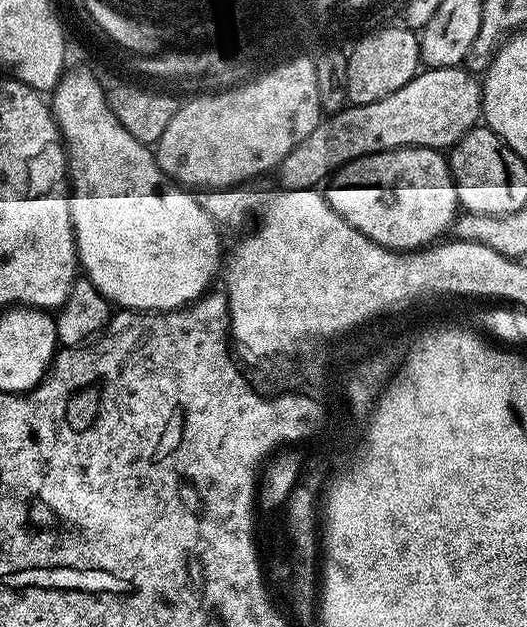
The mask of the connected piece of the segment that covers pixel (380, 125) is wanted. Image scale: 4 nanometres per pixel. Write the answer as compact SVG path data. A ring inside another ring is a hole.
M427 67L397 93L381 101L348 105L324 118L277 168L280 188L318 188L323 178L334 176L339 168L355 159L399 147L433 147L450 149L459 143L481 119L483 89L472 72L458 67Z

